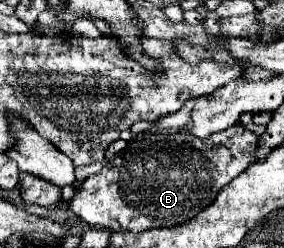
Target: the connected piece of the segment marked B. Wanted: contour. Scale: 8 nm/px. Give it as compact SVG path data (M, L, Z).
M241 123L211 135L209 139L197 139L191 133L139 133L139 139L127 143L127 149L115 155L101 173L91 175L83 181L83 185L75 191L73 199L67 201L67 207L83 217L89 225L107 227L107 229L129 229L129 231L145 231L151 227L173 227L193 219L197 213L207 209L221 187L233 181L239 173L243 173L251 163L255 163L255 153L259 147L259 135L243 127Z

